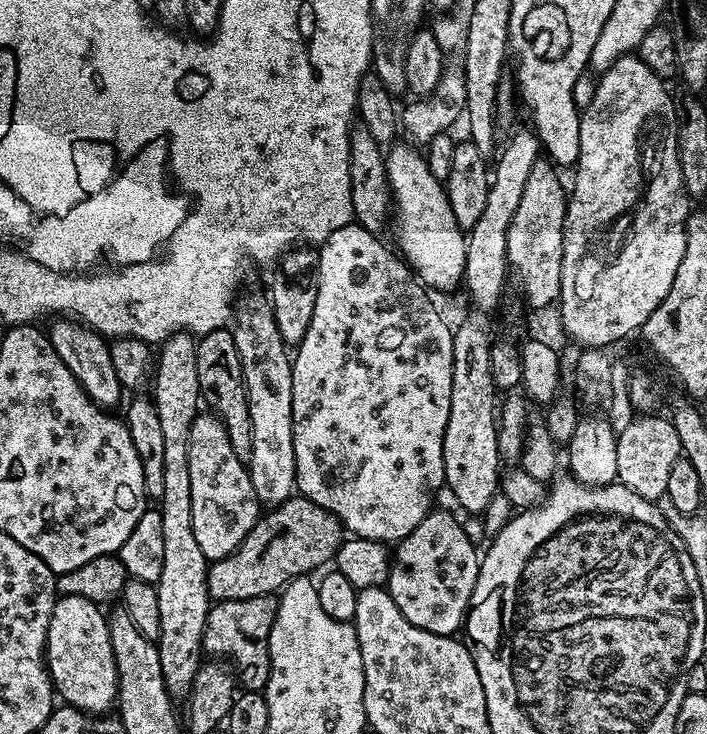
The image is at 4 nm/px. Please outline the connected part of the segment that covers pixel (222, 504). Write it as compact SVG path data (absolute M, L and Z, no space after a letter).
M197 414L190 426L190 507L194 509L194 538L210 562L231 554L250 534L262 515L245 461L234 454L230 434L216 414Z

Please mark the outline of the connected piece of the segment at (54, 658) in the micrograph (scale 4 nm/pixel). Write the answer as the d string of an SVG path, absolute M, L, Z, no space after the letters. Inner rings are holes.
M60 596L48 623L46 667L55 691L65 705L89 714L107 713L116 703L114 650L110 650L109 617L104 611L93 600Z

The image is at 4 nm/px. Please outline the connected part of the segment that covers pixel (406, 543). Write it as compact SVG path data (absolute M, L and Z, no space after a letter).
M432 510L422 518L408 537L395 545L394 563L388 569L386 587L394 598L398 610L402 610L406 622L422 630L430 630L430 634L456 636L459 628L461 631L466 624L468 603L478 582L481 559L478 548L466 538L461 521L457 518L455 520L448 512Z

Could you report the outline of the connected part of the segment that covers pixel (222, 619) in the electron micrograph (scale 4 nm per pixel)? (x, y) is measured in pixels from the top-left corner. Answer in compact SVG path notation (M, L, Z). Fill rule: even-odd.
M259 596L218 600L208 610L203 651L209 657L230 662L239 683L250 692L263 692L268 680L268 635L276 617L276 605L272 596Z

